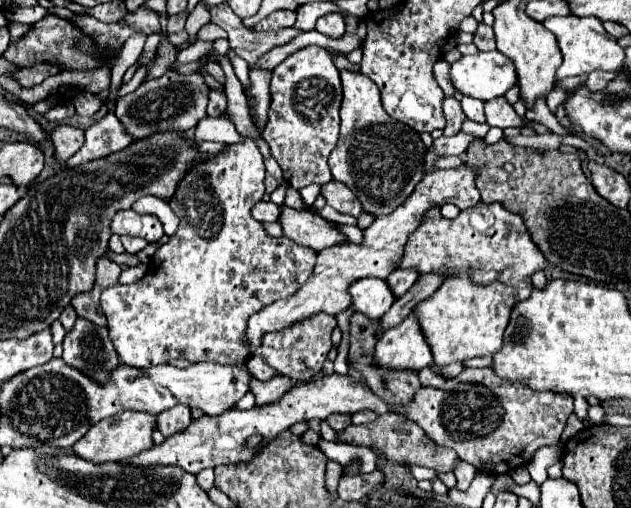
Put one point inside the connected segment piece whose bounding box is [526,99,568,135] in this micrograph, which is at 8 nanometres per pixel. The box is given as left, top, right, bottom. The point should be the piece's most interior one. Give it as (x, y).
(540, 113)

